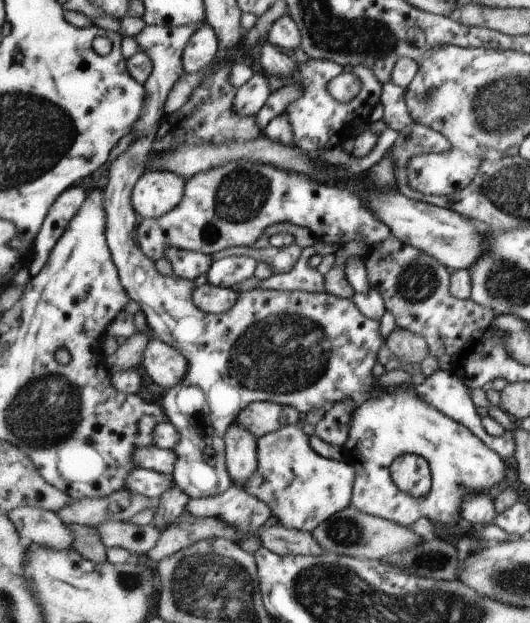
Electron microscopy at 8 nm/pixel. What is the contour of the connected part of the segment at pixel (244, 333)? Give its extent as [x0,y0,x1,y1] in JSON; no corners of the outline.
[103,16,390,499]

